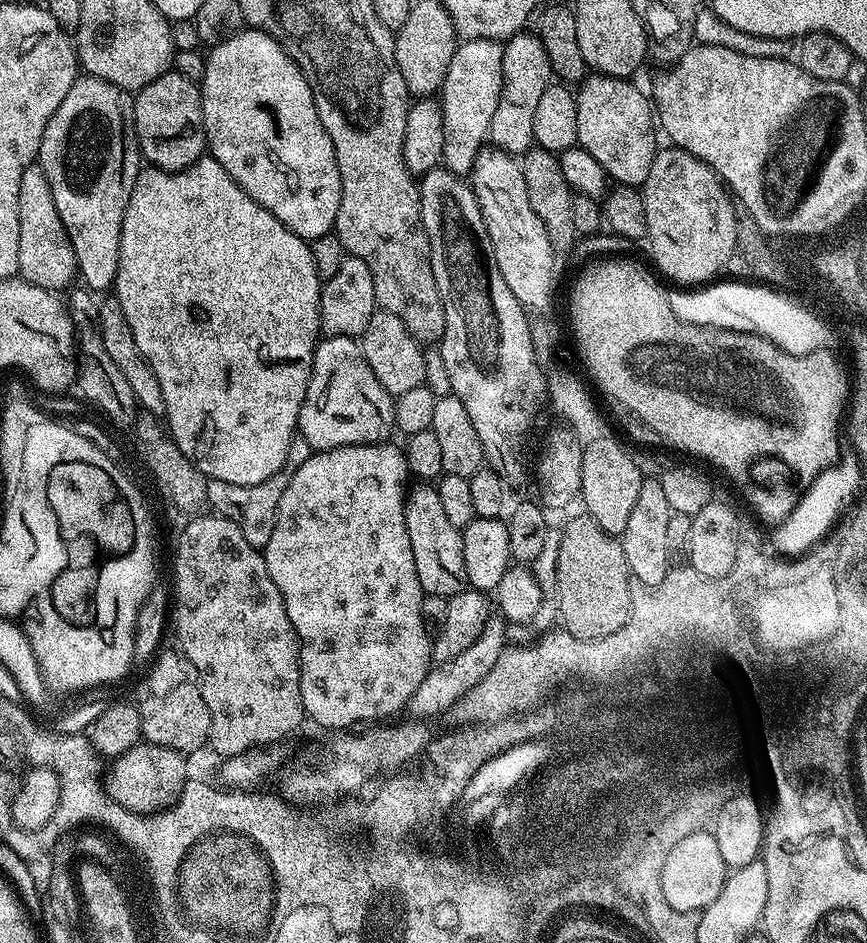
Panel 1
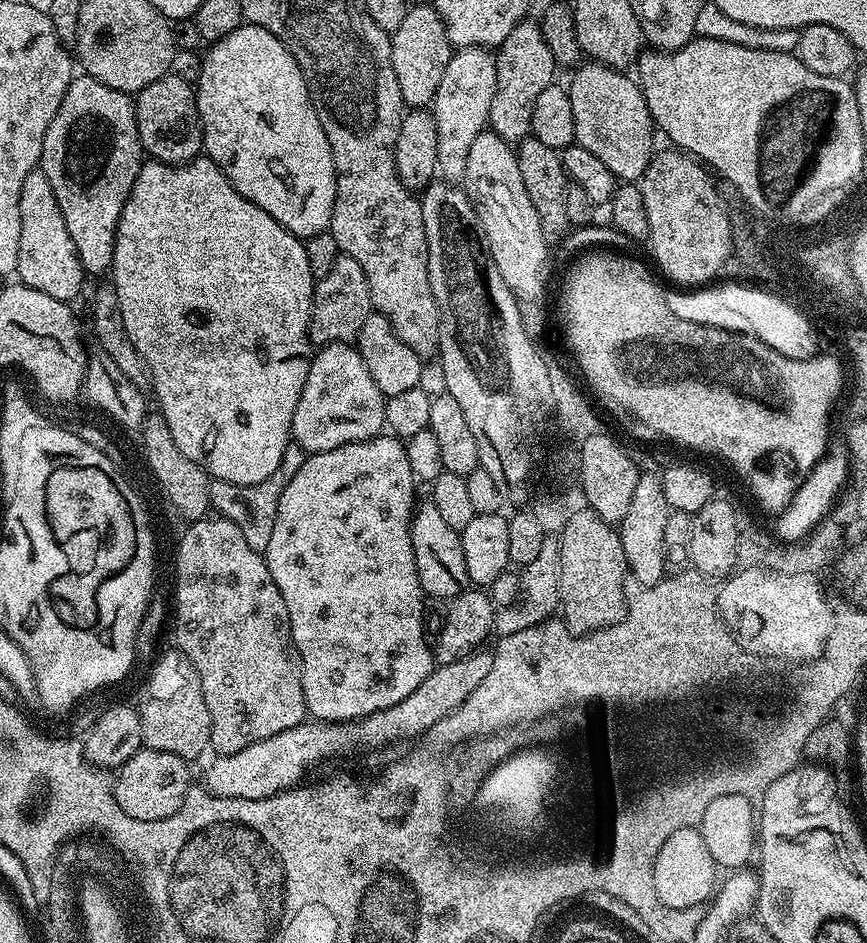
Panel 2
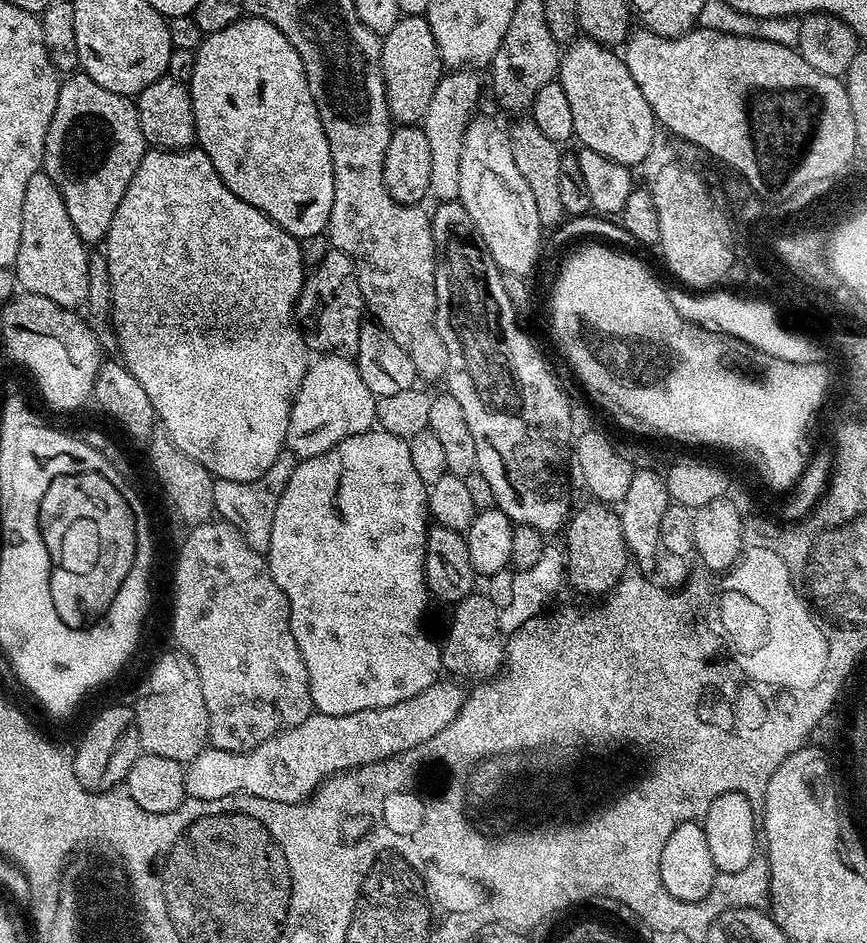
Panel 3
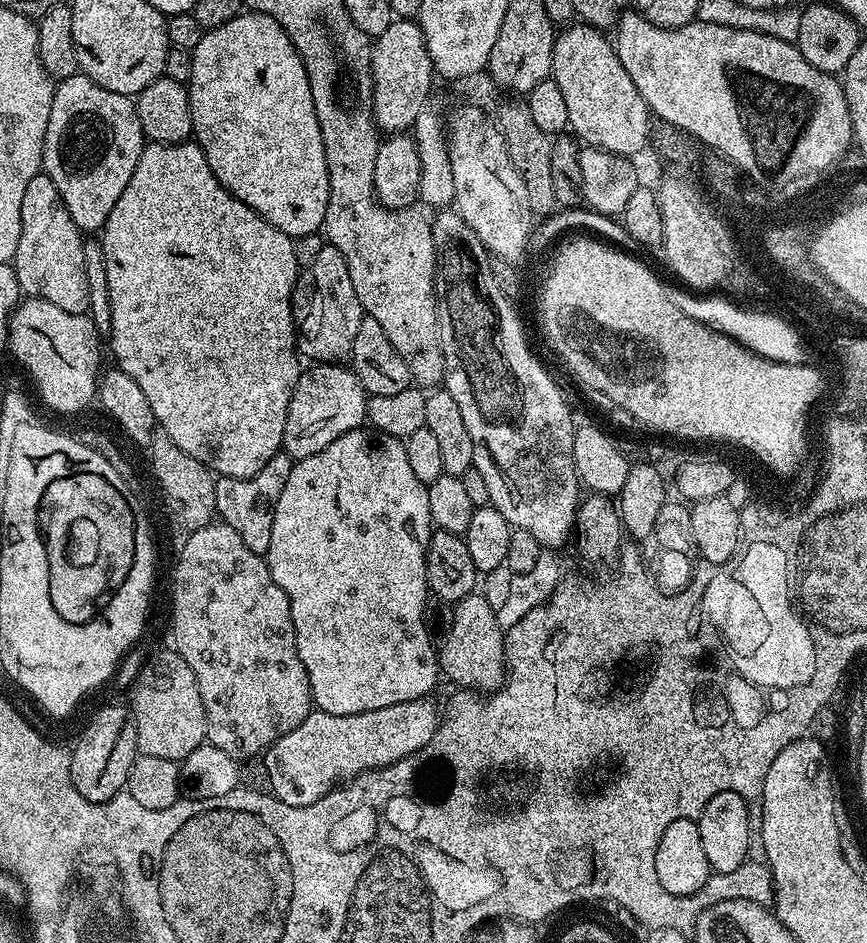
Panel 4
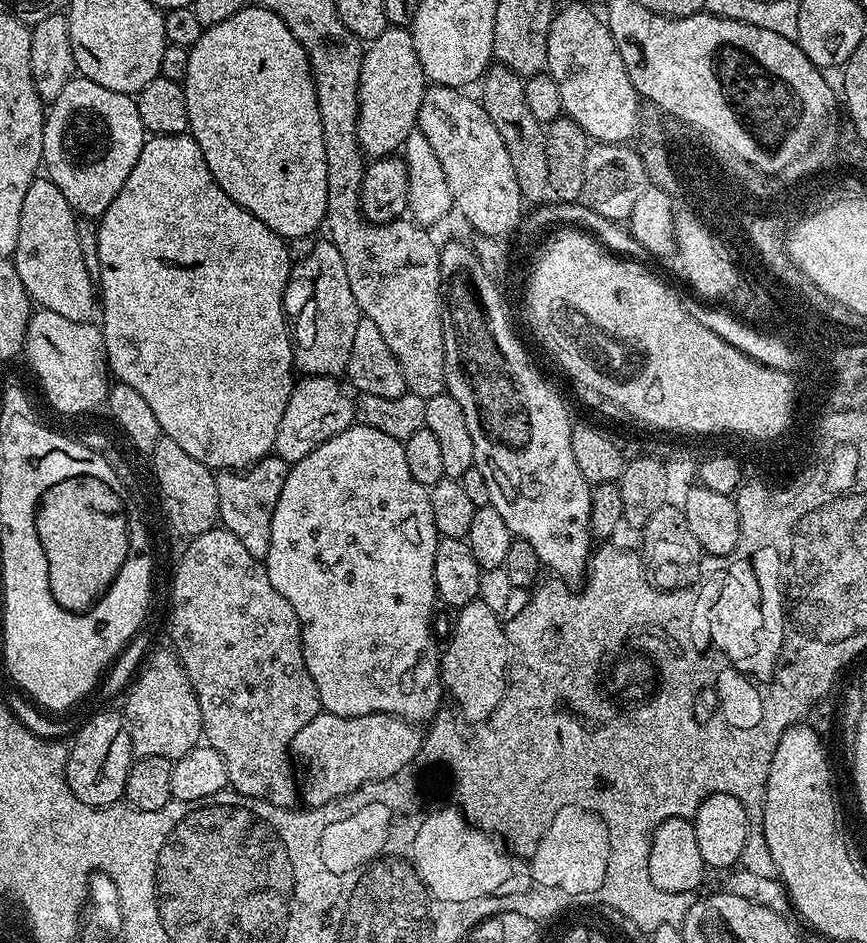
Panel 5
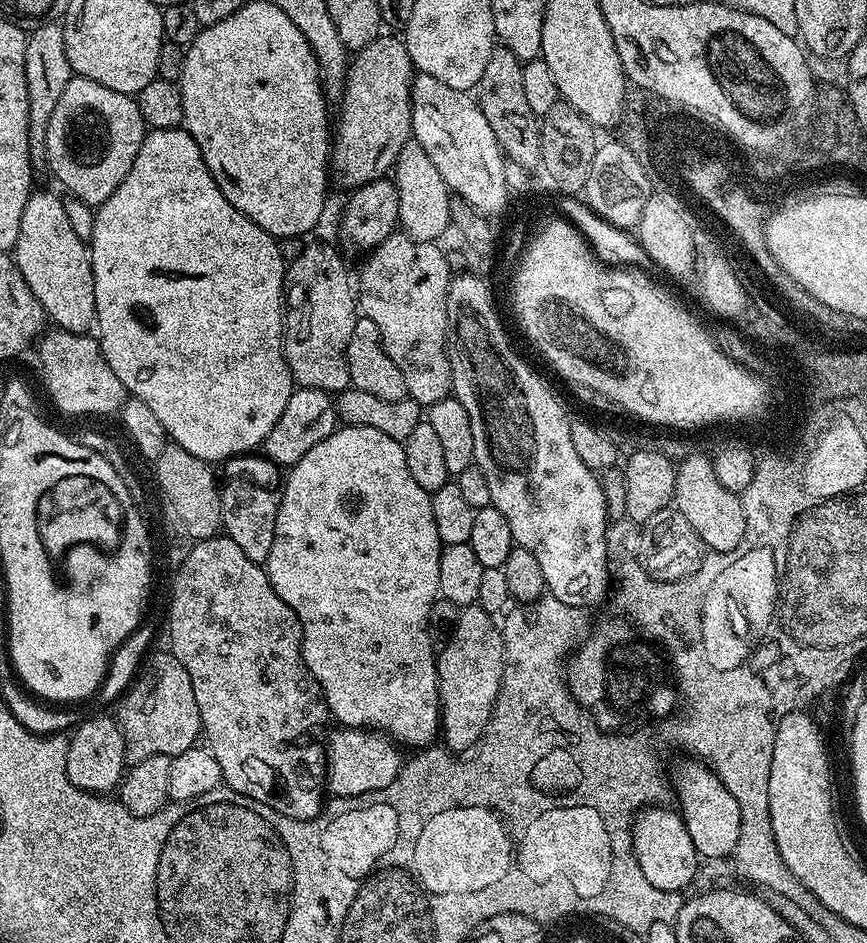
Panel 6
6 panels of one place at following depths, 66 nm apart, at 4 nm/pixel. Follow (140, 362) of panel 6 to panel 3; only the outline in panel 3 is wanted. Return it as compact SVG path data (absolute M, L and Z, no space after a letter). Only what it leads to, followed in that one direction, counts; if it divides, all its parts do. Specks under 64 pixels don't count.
M193 146L181 148L178 152L145 151L142 162L138 162L138 170L134 170L134 178L130 178L130 186L126 186L126 194L122 194L122 202L118 202L118 210L114 210L110 230L102 241L102 251L108 260L110 290L114 290L112 313L114 340L120 343L118 356L125 360L130 374L138 378L142 390L146 390L146 398L150 398L163 431L168 433L178 450L194 458L194 462L212 473L215 479L254 482L263 478L266 470L270 470L280 453L285 451L290 410L310 363L309 357L304 357L306 345L296 318L296 299L300 297L306 275L300 241L279 228L269 216L242 202L242 198L232 193L226 182L218 178L214 162L210 162L199 146Z

